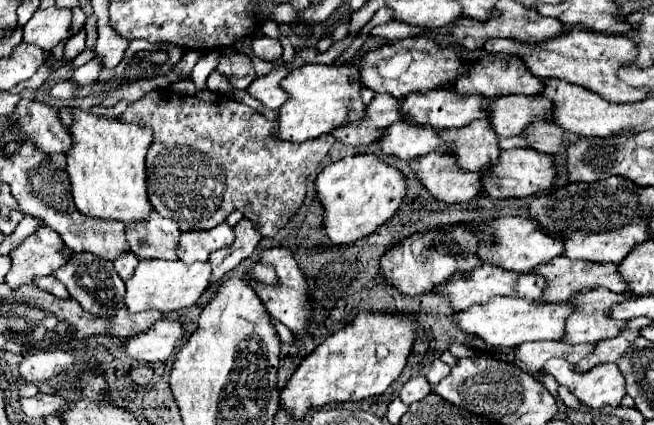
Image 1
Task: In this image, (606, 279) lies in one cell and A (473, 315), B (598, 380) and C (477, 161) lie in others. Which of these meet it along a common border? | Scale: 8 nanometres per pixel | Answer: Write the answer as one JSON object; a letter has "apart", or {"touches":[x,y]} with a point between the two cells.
{"A":{"touches":[550,303]},"B":"apart","C":"apart"}

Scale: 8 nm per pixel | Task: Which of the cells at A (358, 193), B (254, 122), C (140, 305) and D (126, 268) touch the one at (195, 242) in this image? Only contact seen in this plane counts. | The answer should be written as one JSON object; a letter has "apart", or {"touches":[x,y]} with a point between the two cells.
{"A":"apart","B":{"touches":[204,230]},"C":{"touches":[191,263]},"D":"apart"}

